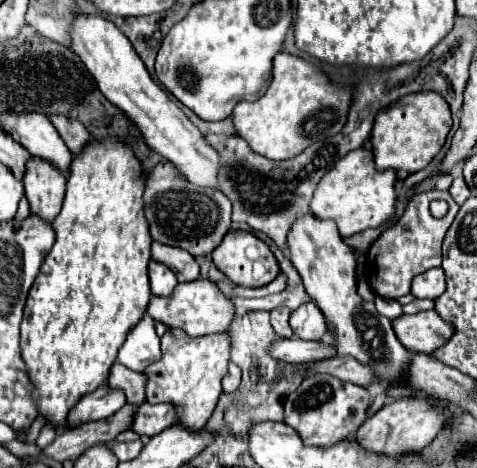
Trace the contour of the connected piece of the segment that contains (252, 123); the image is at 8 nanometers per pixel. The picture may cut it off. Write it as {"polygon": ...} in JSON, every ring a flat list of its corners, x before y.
{"polygon":[[279,52,273,60,273,78,267,92,255,102,241,102,233,110,235,134,241,136,253,152,269,160,289,160,309,144,335,136,347,120,351,92,333,86,313,64]]}

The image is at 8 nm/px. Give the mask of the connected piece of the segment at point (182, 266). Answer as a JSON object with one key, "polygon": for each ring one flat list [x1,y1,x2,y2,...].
{"polygon":[[153,240,151,242,151,258,169,266,179,282,193,282,199,276,199,264,195,262,195,258,189,252,185,252,181,248,165,246,165,244]]}

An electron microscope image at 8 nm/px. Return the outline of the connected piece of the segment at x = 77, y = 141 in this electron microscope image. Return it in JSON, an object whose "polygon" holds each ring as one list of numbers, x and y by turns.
{"polygon":[[51,116,51,122,53,122,59,136,63,138,63,142,67,144,67,148,73,154,81,154,85,144,91,142,91,136,89,136,89,132,85,130,85,126,81,122,69,120,65,116]]}

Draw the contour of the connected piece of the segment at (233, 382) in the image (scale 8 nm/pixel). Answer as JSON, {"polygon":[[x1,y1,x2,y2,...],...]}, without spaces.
{"polygon":[[229,362,229,370,227,370,225,378,223,378,223,392,235,392,237,386,239,386,239,378,241,378,239,366]]}

